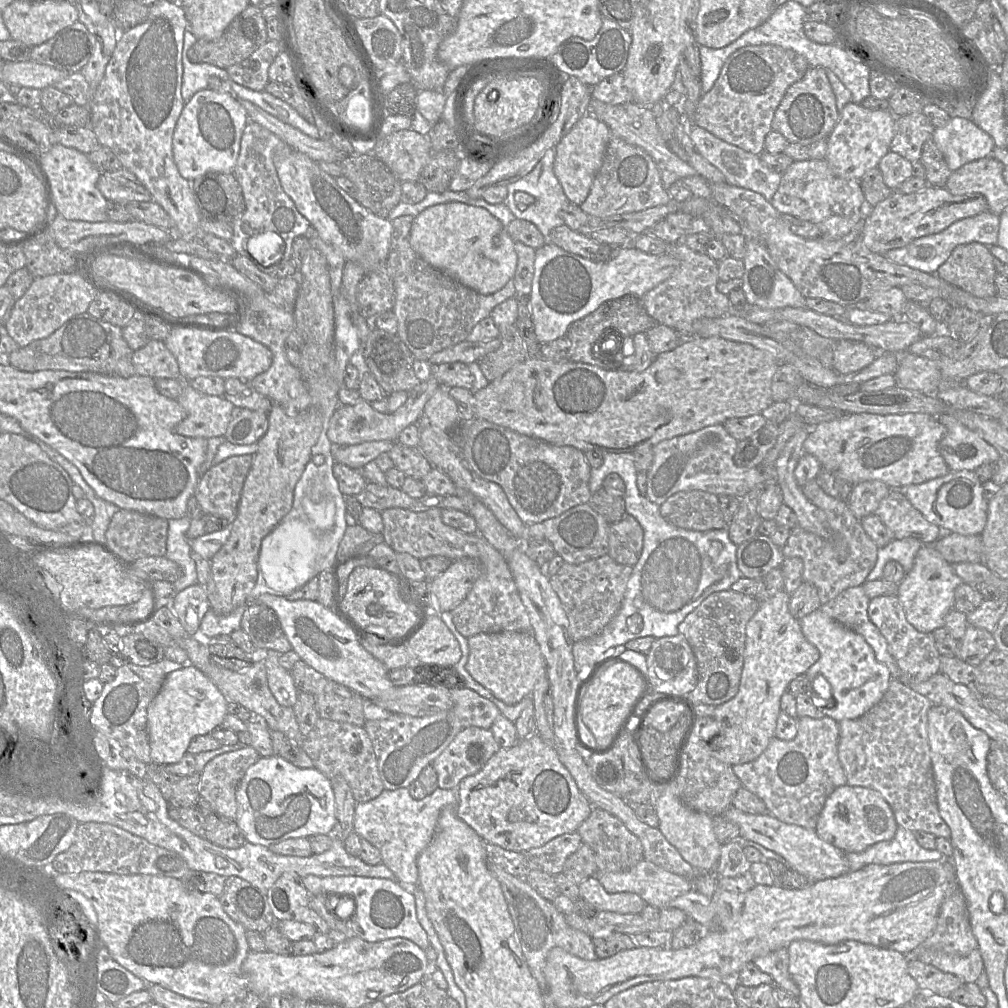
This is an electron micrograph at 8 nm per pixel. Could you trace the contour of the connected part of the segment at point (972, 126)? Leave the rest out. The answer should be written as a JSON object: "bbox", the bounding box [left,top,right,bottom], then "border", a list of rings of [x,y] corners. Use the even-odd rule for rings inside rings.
{"bbox":[932,117,995,172],"border":[[[961,117],[950,118],[945,126],[935,128],[932,139],[952,172],[969,162],[989,157],[995,147],[988,133],[971,119]]]}

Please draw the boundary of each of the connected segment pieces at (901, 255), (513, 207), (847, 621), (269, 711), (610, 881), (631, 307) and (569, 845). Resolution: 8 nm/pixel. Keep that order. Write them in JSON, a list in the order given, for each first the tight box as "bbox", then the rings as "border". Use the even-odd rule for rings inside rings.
[{"bbox":[885,211,1000,274],"border":[[[985,211],[976,216],[964,218],[951,224],[943,231],[918,238],[908,245],[886,252],[885,256],[892,262],[908,266],[928,274],[936,274],[939,267],[947,261],[953,250],[962,244],[972,242],[981,243],[985,246],[997,244],[1000,217],[989,211]]]},{"bbox":[504,147,570,243],"border":[[[555,147],[548,149],[530,173],[516,182],[508,184],[506,186],[508,193],[504,200],[504,204],[517,219],[527,220],[536,225],[547,243],[551,243],[551,231],[560,225],[564,225],[564,221],[559,216],[559,212],[570,204],[553,170],[555,155]],[[519,191],[526,192],[534,197],[534,202],[525,210],[520,210],[515,202],[515,194]]]},{"bbox":[820,586,903,679],"border":[[[863,586],[847,588],[820,609],[845,627],[862,635],[872,647],[876,659],[887,666],[892,678],[902,679],[903,673],[891,655],[889,645],[880,630],[868,617],[870,598]]]},{"bbox":[200,660,305,746],"border":[[[256,660],[249,668],[239,671],[223,668],[210,661],[209,664],[200,667],[200,671],[213,682],[227,703],[236,702],[241,704],[250,712],[263,717],[270,730],[282,732],[295,744],[301,746],[305,736],[300,731],[293,707],[282,706],[274,698],[268,686],[264,660]]]},{"bbox":[594,859,694,907],"border":[[[642,859],[624,872],[598,872],[594,877],[608,893],[631,892],[639,895],[646,905],[669,907],[672,900],[694,889],[693,881],[671,873],[656,864]]]},{"bbox":[566,295,657,370],"border":[[[625,295],[621,298],[609,300],[600,305],[594,312],[584,318],[573,322],[567,331],[566,337],[570,341],[567,353],[567,360],[576,363],[594,365],[605,370],[619,370],[615,361],[610,357],[594,354],[594,345],[600,342],[599,351],[603,352],[603,339],[606,335],[616,341],[616,338],[632,337],[638,333],[646,333],[647,330],[657,324],[646,311],[641,298],[632,295]]]},{"bbox":[524,832,581,876],"border":[[[577,832],[553,838],[541,847],[532,848],[524,853],[529,870],[540,870],[551,876],[562,873],[565,861],[581,846]]]}]

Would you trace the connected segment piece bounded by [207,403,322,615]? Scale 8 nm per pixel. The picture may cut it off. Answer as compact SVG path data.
M272 403L271 410L268 414L268 429L266 433L257 442L258 449L256 453L252 455L253 456L252 464L244 481L240 501L238 504L237 516L235 520L231 523L230 536L227 539L226 543L215 553L215 555L210 560L210 567L211 567L211 573L212 573L212 579L214 585L213 585L213 593L207 595L207 598L210 604L210 609L213 610L215 614L227 615L231 611L233 611L236 607L238 607L241 604L245 604L246 601L249 600L249 593L252 591L257 580L257 574L258 574L257 558L260 551L261 541L268 533L270 533L273 529L275 529L279 525L280 520L291 510L291 507L293 505L294 491L296 484L301 478L305 470L306 464L311 459L312 448L317 443L321 431L322 431L322 417L316 409L311 408L311 404L310 407L304 412L301 412L297 415L288 415L280 405Z

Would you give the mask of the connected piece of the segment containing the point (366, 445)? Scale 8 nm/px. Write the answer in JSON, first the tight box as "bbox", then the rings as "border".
{"bbox":[332,440,395,470],"border":[[[389,440],[363,442],[350,446],[334,446],[332,456],[335,463],[344,464],[352,469],[361,470],[381,453],[388,453],[395,442]]]}

